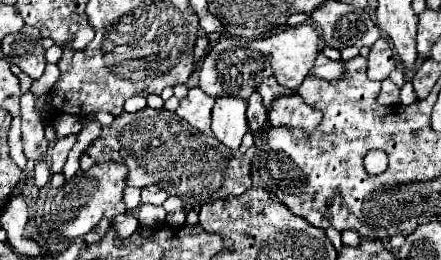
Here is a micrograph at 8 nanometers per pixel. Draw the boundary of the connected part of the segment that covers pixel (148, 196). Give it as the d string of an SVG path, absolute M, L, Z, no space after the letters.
M146 186L146 188L142 188L142 202L144 204L160 206L166 198L168 198L168 194L162 188L158 188L158 186Z

